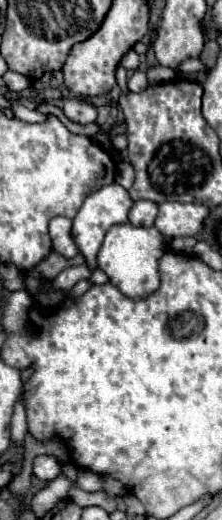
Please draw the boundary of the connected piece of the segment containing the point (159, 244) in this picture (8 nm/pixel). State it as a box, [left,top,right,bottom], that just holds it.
[97,223,165,299]

